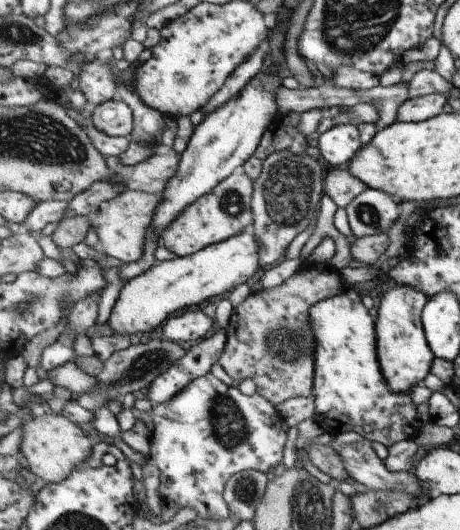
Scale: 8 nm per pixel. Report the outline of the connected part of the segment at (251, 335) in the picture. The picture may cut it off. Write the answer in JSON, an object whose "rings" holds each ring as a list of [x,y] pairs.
{"rings":[[[303,261],[300,271],[283,285],[275,289],[251,292],[242,305],[231,314],[226,332],[228,342],[219,363],[232,378],[237,381],[251,379],[257,385],[257,391],[275,405],[291,398],[309,397],[314,393],[316,377],[316,337],[312,330],[309,314],[316,303],[339,295],[349,283],[331,263],[308,265]]]}

